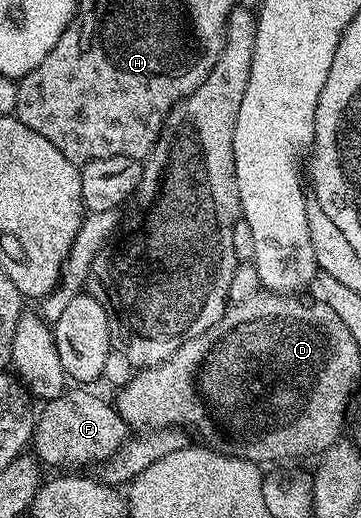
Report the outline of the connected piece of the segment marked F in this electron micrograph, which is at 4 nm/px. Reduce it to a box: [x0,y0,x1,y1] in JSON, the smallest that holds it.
[31,390,127,465]

